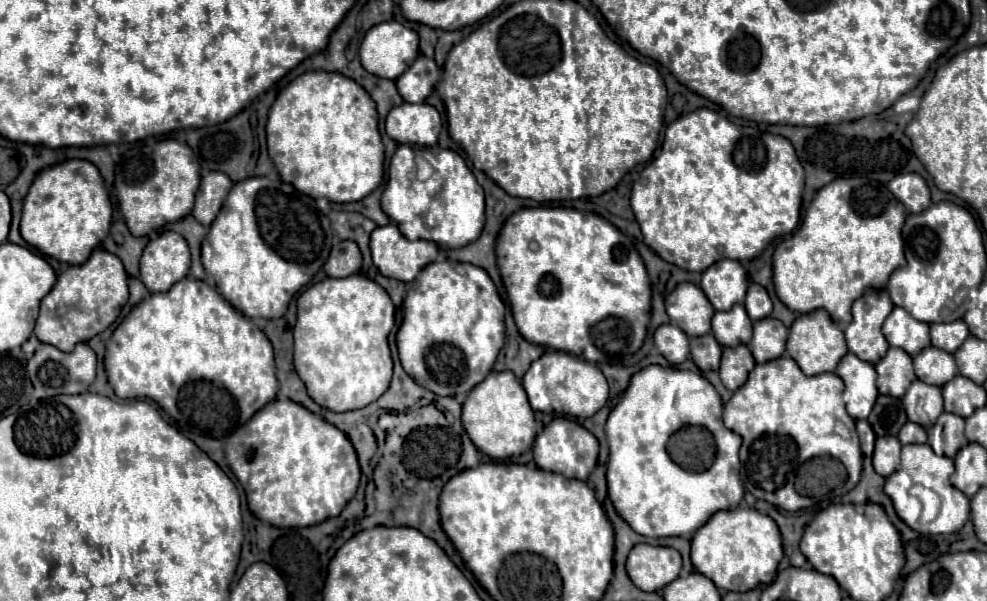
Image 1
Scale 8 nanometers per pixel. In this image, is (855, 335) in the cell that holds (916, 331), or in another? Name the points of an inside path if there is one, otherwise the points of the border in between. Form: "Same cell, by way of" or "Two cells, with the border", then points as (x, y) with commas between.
Two cells, with the border (889, 347), (889, 343), (886, 341), (884, 335), (882, 335), (882, 325), (884, 324), (886, 317), (890, 315), (892, 309), (895, 306)

